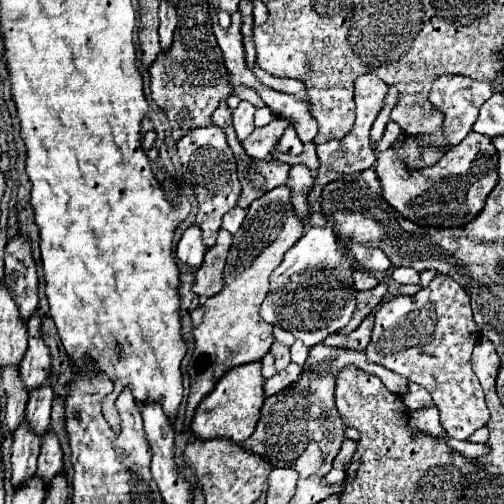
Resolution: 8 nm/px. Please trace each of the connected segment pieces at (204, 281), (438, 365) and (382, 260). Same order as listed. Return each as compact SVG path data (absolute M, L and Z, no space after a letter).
M219 230L217 244L207 250L205 262L197 272L197 282L193 286L193 292L201 298L215 296L223 288L223 270L225 260L231 248L231 234L227 230Z
M435 276L427 288L421 288L413 296L395 296L391 298L391 320L375 320L373 336L367 346L369 362L387 366L389 370L405 376L409 382L421 384L429 390L435 406L441 412L441 426L449 438L465 440L475 430L483 428L489 422L489 408L483 398L479 378L471 368L471 352L479 340L479 328L473 320L471 302L467 292L449 276Z
M351 244L351 252L357 258L357 262L361 264L361 268L365 268L369 272L381 272L383 274L391 266L389 258L379 248L371 248L371 246L363 246L363 244Z

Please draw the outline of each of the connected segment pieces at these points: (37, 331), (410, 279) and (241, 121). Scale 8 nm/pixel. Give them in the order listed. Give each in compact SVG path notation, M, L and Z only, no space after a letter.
M37 310L29 316L27 326L29 326L29 348L19 364L19 370L25 386L33 390L35 386L41 386L41 382L49 376L51 358L49 348L41 338L41 316Z
M395 268L393 280L397 284L419 284L419 272L413 268Z
M239 102L239 105L233 110L233 126L239 142L243 142L251 132L254 126L255 108L249 102Z

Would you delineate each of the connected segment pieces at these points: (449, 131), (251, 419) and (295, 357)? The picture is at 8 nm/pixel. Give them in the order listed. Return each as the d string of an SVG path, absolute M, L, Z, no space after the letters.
M443 74L431 86L429 100L435 108L445 114L445 136L451 146L457 146L469 132L473 122L477 120L481 104L493 94L489 82L479 82L467 76L457 74Z
M251 362L243 366L235 366L233 370L225 372L215 388L201 400L191 420L191 430L197 438L211 440L211 438L231 438L233 442L247 440L257 426L261 416L261 408L265 402L263 392L263 376L261 376L261 362Z
M297 340L297 342L291 346L291 360L297 362L299 366L303 366L305 360L307 360L307 356L309 356L309 348L307 348L301 340Z

